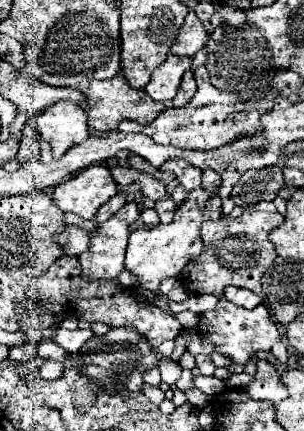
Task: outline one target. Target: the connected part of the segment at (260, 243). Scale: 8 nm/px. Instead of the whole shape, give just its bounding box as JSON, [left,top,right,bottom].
[179,213,283,297]

